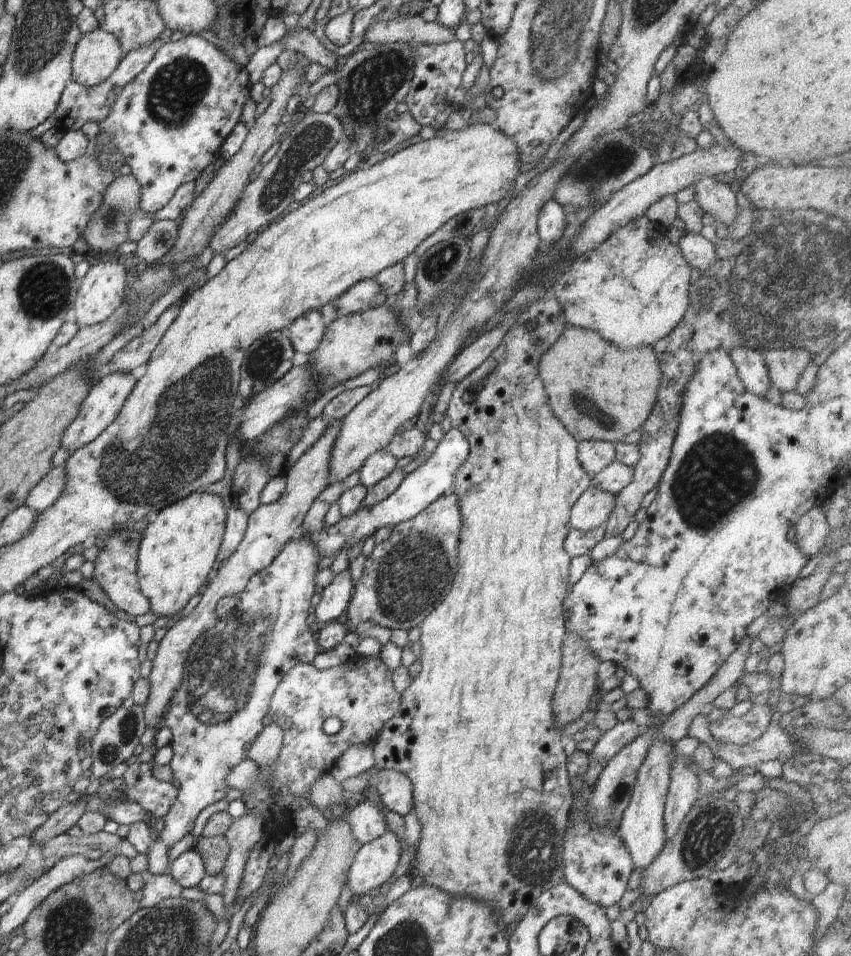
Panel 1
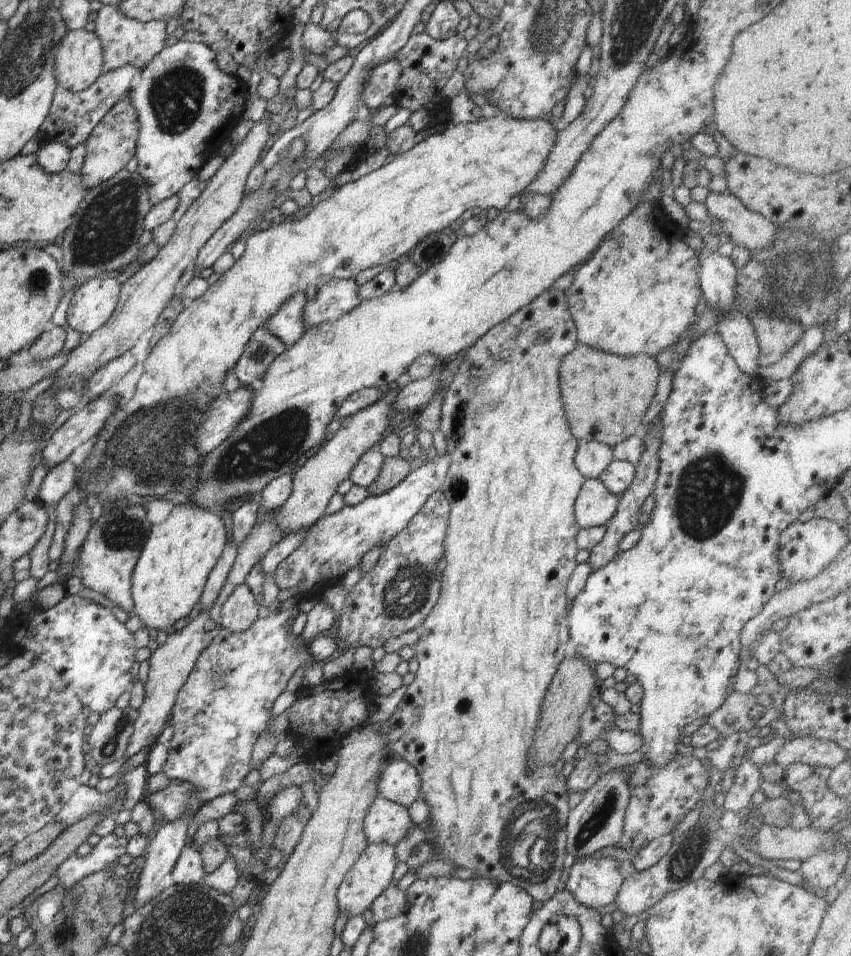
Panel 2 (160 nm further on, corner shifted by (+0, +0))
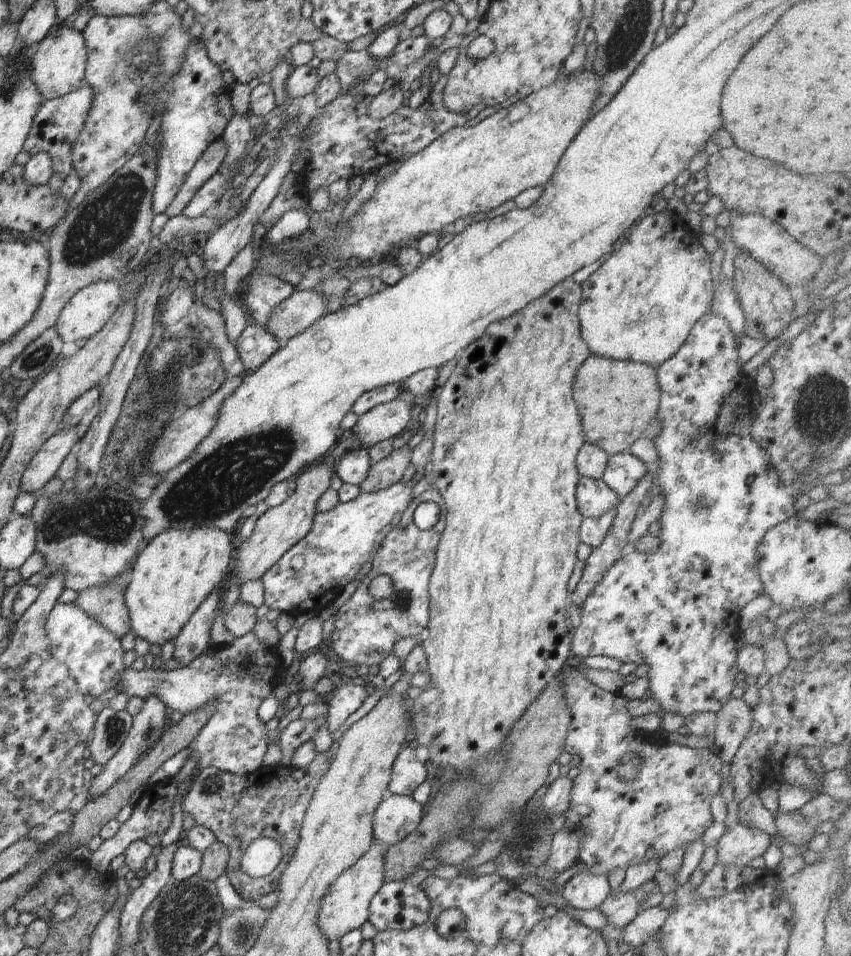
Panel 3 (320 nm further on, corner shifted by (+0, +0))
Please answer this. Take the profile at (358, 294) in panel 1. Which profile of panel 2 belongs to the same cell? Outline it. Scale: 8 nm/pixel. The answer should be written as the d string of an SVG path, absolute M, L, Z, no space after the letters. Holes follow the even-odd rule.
M353 278L338 279L324 283L312 299L306 299L302 311L305 328L323 322L334 321L355 307L362 300L358 296L359 285Z

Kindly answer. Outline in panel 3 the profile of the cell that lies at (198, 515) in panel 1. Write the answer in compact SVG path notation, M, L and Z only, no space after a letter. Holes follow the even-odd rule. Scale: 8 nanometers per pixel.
M215 528L168 529L137 554L125 588L125 605L136 637L161 646L175 639L196 609L228 578L234 552L230 535Z

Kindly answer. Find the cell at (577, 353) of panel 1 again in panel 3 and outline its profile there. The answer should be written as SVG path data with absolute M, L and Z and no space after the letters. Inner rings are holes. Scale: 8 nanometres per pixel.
M590 356L578 370L574 382L574 400L584 424L586 442L592 442L609 456L626 453L648 424L657 417L660 385L657 369L634 361L606 360Z

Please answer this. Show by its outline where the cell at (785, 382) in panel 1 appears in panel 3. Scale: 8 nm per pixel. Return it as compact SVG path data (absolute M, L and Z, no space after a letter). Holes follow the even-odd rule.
M736 246L734 256L733 290L747 320L746 333L756 339L774 338L788 327L796 301L784 286L759 260L747 250Z

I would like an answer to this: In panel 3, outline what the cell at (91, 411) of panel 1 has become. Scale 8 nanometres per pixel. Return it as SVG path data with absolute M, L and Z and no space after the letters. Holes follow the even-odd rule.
M77 426L62 428L44 442L44 446L28 462L26 470L22 473L22 493L35 493L55 476L62 461L70 454L72 446L79 438L77 431Z

